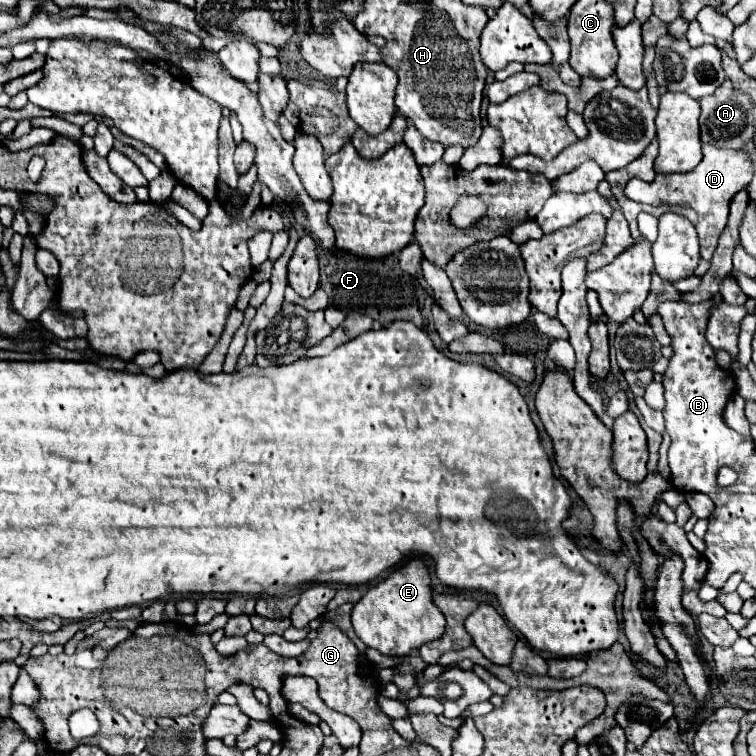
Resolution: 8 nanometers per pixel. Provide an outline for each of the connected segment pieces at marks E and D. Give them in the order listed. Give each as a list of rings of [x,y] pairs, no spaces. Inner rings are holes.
[[[410,558],[388,578],[372,586],[352,610],[352,624],[358,638],[386,656],[408,656],[422,644],[432,642],[444,634],[444,614],[432,602],[430,572],[424,558]]]
[[[712,144],[702,146],[704,158],[702,162],[692,170],[684,174],[668,174],[668,176],[656,176],[654,182],[647,183],[639,178],[632,178],[624,188],[627,198],[641,204],[668,204],[668,206],[690,206],[698,214],[698,224],[696,232],[700,238],[700,256],[704,260],[710,260],[718,236],[724,230],[724,224],[728,220],[728,206],[730,200],[736,196],[736,192],[744,190],[750,180],[752,180],[752,160],[738,150],[726,150],[726,148],[716,148]]]

